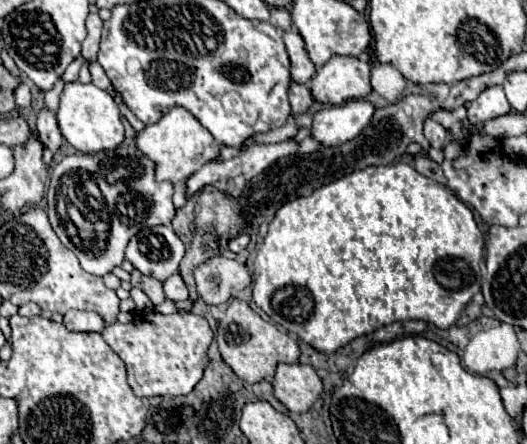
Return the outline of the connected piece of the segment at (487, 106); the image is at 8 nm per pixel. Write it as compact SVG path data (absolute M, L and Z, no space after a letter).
M489 86L469 104L467 118L475 128L479 128L479 122L485 122L485 120L501 116L501 114L509 114L509 112L511 112L511 106L505 98L503 88Z

